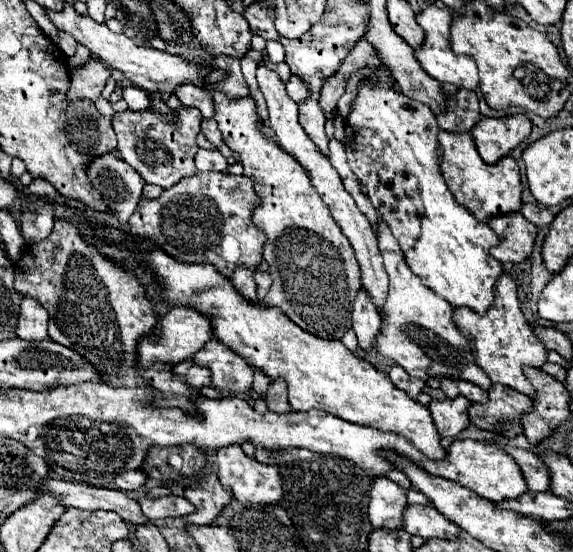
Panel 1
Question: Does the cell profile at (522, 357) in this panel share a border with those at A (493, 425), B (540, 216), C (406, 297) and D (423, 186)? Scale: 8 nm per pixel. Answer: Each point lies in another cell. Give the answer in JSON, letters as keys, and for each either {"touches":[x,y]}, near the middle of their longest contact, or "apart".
{"A":{"touches":[514,389]},"B":"apart","C":{"touches":[470,346]},"D":{"touches":[488,307]}}

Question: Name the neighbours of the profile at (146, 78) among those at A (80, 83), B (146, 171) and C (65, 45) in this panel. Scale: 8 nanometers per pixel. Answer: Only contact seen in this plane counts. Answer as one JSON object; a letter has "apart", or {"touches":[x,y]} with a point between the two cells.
{"A":{"touches":[99,59]},"B":{"touches":[159,114]},"C":{"touches":[70,35]}}

